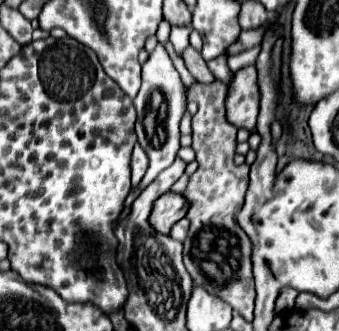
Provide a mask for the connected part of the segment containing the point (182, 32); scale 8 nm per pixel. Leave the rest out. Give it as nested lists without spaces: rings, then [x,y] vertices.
[[[182,26],[182,28],[172,28],[170,42],[172,42],[174,52],[176,52],[178,56],[182,56],[182,52],[190,46],[190,44],[188,44],[188,34],[190,34],[190,28],[188,28],[188,26]]]

